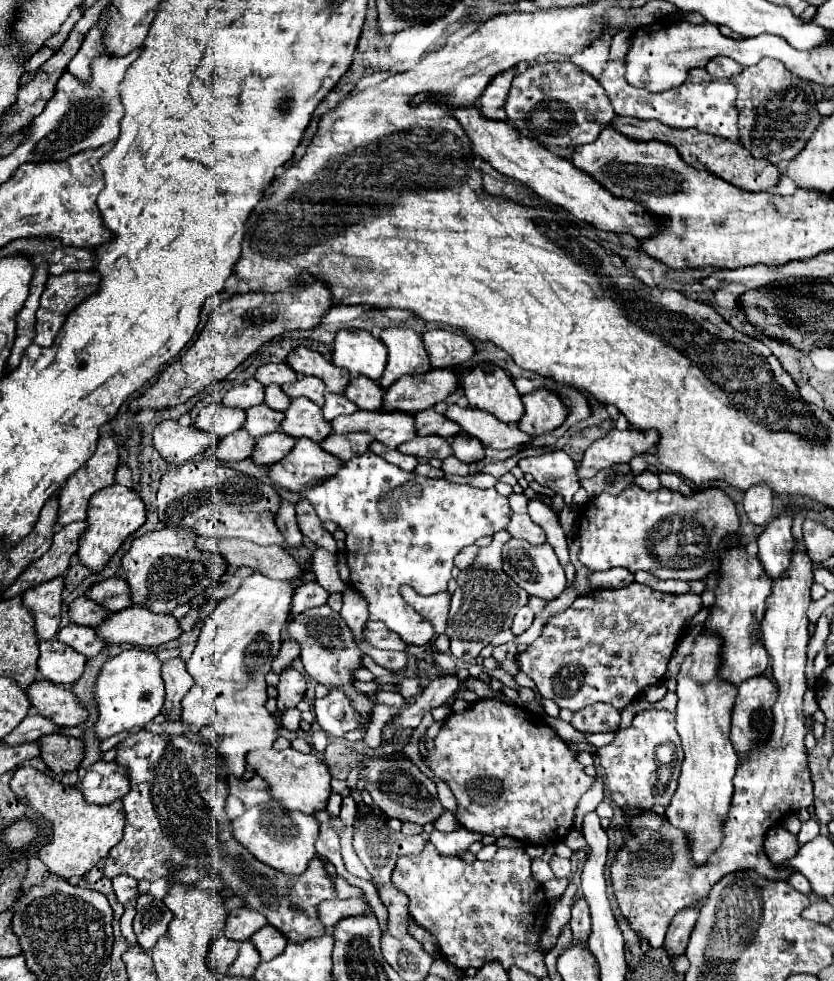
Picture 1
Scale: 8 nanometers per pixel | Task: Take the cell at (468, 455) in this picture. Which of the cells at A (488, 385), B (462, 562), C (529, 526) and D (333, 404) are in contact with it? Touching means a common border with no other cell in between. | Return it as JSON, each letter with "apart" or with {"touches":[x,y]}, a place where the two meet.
{"A":"apart","B":"apart","C":"apart","D":"apart"}

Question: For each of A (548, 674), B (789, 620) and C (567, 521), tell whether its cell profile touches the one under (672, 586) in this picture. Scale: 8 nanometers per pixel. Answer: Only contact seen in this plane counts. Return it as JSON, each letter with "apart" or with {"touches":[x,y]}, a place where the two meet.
{"A":{"touches":[660,591]},"B":"apart","C":"apart"}

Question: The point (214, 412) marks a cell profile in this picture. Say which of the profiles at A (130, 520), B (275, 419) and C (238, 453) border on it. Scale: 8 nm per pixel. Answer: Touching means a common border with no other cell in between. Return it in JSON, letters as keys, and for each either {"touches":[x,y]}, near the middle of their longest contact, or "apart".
{"A":"apart","B":{"touches":[245,419]},"C":{"touches":[230,433]}}

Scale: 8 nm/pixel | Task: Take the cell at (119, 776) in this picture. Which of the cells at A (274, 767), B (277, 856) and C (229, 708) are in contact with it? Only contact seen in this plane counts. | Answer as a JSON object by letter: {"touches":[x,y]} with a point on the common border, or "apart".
{"A":"apart","B":"apart","C":"apart"}

